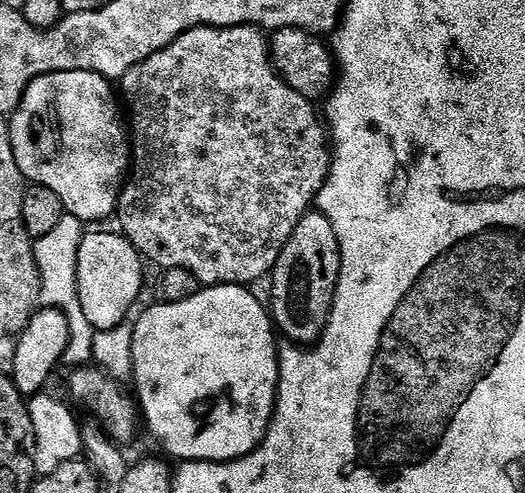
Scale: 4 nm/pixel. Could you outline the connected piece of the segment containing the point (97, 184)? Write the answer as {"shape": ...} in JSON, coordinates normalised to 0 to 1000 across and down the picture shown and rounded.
{"shape":[[[133,142],[97,146],[61,162],[46,197],[19,237],[19,280],[27,320],[48,367],[88,377],[118,402],[118,418],[131,438],[175,458],[181,446],[198,446],[219,432],[229,406],[229,383],[248,341],[248,276],[240,252],[229,245],[232,211],[215,164],[177,146]]]}

